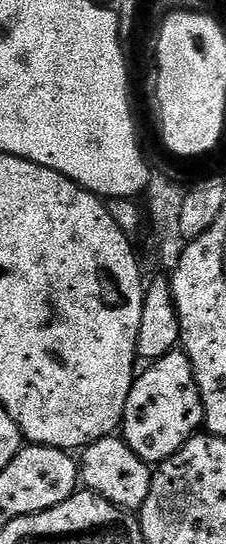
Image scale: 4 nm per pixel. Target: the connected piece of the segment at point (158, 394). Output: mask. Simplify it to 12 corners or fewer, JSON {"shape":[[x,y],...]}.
{"shape":[[189,358],[138,373],[121,438],[164,464],[204,427]]}

